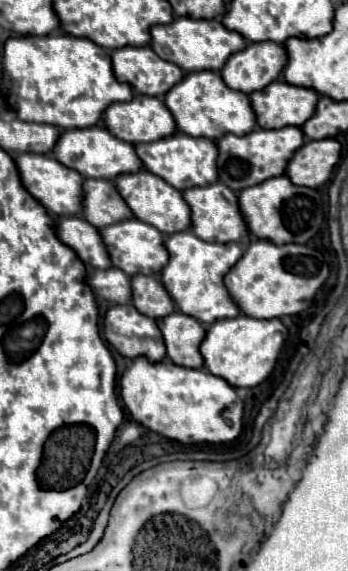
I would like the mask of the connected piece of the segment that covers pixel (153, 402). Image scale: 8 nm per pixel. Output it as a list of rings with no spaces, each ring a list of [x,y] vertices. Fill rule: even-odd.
[[[136,357],[120,379],[120,393],[122,393],[122,401],[128,407],[130,415],[140,425],[144,425],[146,429],[150,429],[162,437],[184,443],[184,445],[228,443],[228,441],[234,441],[242,431],[244,405],[236,397],[234,387],[228,385],[228,381],[208,373],[206,369],[188,369],[188,367],[172,365],[168,359],[150,363],[146,357]]]

